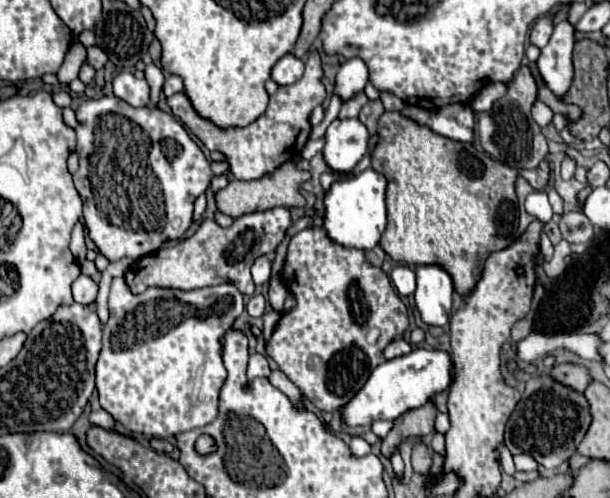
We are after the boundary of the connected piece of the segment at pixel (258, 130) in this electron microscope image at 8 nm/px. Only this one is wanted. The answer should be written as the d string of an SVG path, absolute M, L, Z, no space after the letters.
M310 52L308 60L306 60L306 70L304 76L290 84L290 86L278 86L278 90L270 96L268 108L264 110L264 114L254 120L252 124L244 126L244 128L220 128L214 122L202 118L190 98L186 96L186 92L174 94L172 98L168 98L168 104L172 108L172 114L178 116L186 128L198 136L204 146L214 152L222 152L228 162L230 162L230 170L235 178L239 180L253 180L262 177L265 174L270 174L272 170L276 170L280 164L292 160L298 156L298 152L302 150L302 146L306 144L308 136L310 136L310 122L308 116L310 112L324 102L326 98L326 88L322 84L322 62L320 62L320 54L318 52Z

